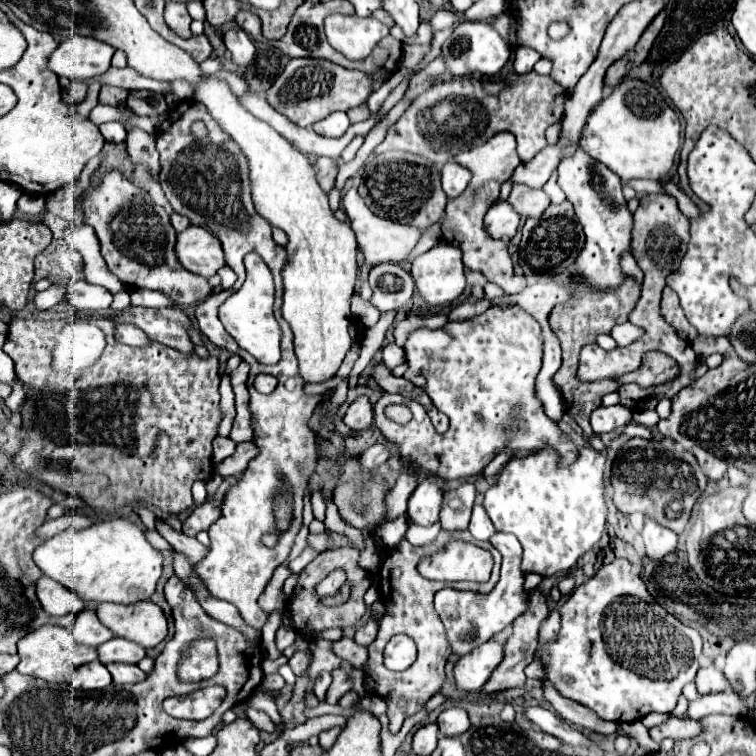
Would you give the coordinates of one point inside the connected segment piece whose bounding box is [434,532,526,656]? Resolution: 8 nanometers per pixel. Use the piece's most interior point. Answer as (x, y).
(471, 618)

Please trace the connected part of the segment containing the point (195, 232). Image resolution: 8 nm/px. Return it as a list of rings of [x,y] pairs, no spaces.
[[[188,226],[188,230],[178,234],[176,244],[180,264],[194,274],[210,278],[226,264],[220,240],[200,226]]]

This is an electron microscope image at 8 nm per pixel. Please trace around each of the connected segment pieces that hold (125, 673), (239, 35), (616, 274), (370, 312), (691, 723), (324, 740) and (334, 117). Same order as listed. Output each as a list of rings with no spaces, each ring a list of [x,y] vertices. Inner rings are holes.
[[[114,662],[114,664],[108,664],[106,668],[112,674],[114,684],[136,684],[136,682],[146,680],[146,674],[138,666],[132,666],[132,664]]]
[[[228,28],[224,34],[224,44],[232,52],[232,62],[240,68],[246,68],[256,54],[256,48],[250,36],[240,28]]]
[[[582,150],[576,152],[572,160],[564,160],[558,166],[558,184],[566,198],[572,202],[574,212],[584,228],[586,246],[580,252],[572,274],[578,274],[592,288],[616,288],[624,282],[624,272],[620,268],[620,254],[630,250],[632,238],[632,214],[626,208],[626,198],[622,196],[622,184],[616,174],[606,166],[592,162]]]
[[[353,294],[351,298],[351,312],[354,318],[364,322],[368,328],[374,326],[380,318],[377,316],[378,310],[375,307],[365,305],[365,302],[357,294]]]
[[[670,716],[668,722],[654,726],[648,730],[650,738],[660,742],[664,738],[674,738],[674,740],[688,740],[688,738],[698,738],[702,734],[702,724],[696,720],[688,720],[688,718],[676,718]]]
[[[330,728],[330,730],[324,730],[324,732],[318,736],[318,738],[320,738],[320,746],[322,746],[324,750],[328,750],[328,748],[336,742],[338,734],[340,734],[340,728]]]
[[[336,112],[336,114],[330,114],[328,118],[316,122],[312,128],[316,134],[320,136],[326,136],[326,138],[340,138],[346,130],[348,130],[350,122],[348,122],[348,116],[346,112]]]

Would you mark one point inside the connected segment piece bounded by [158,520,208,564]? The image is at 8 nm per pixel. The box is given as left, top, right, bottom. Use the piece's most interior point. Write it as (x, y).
(191, 547)

